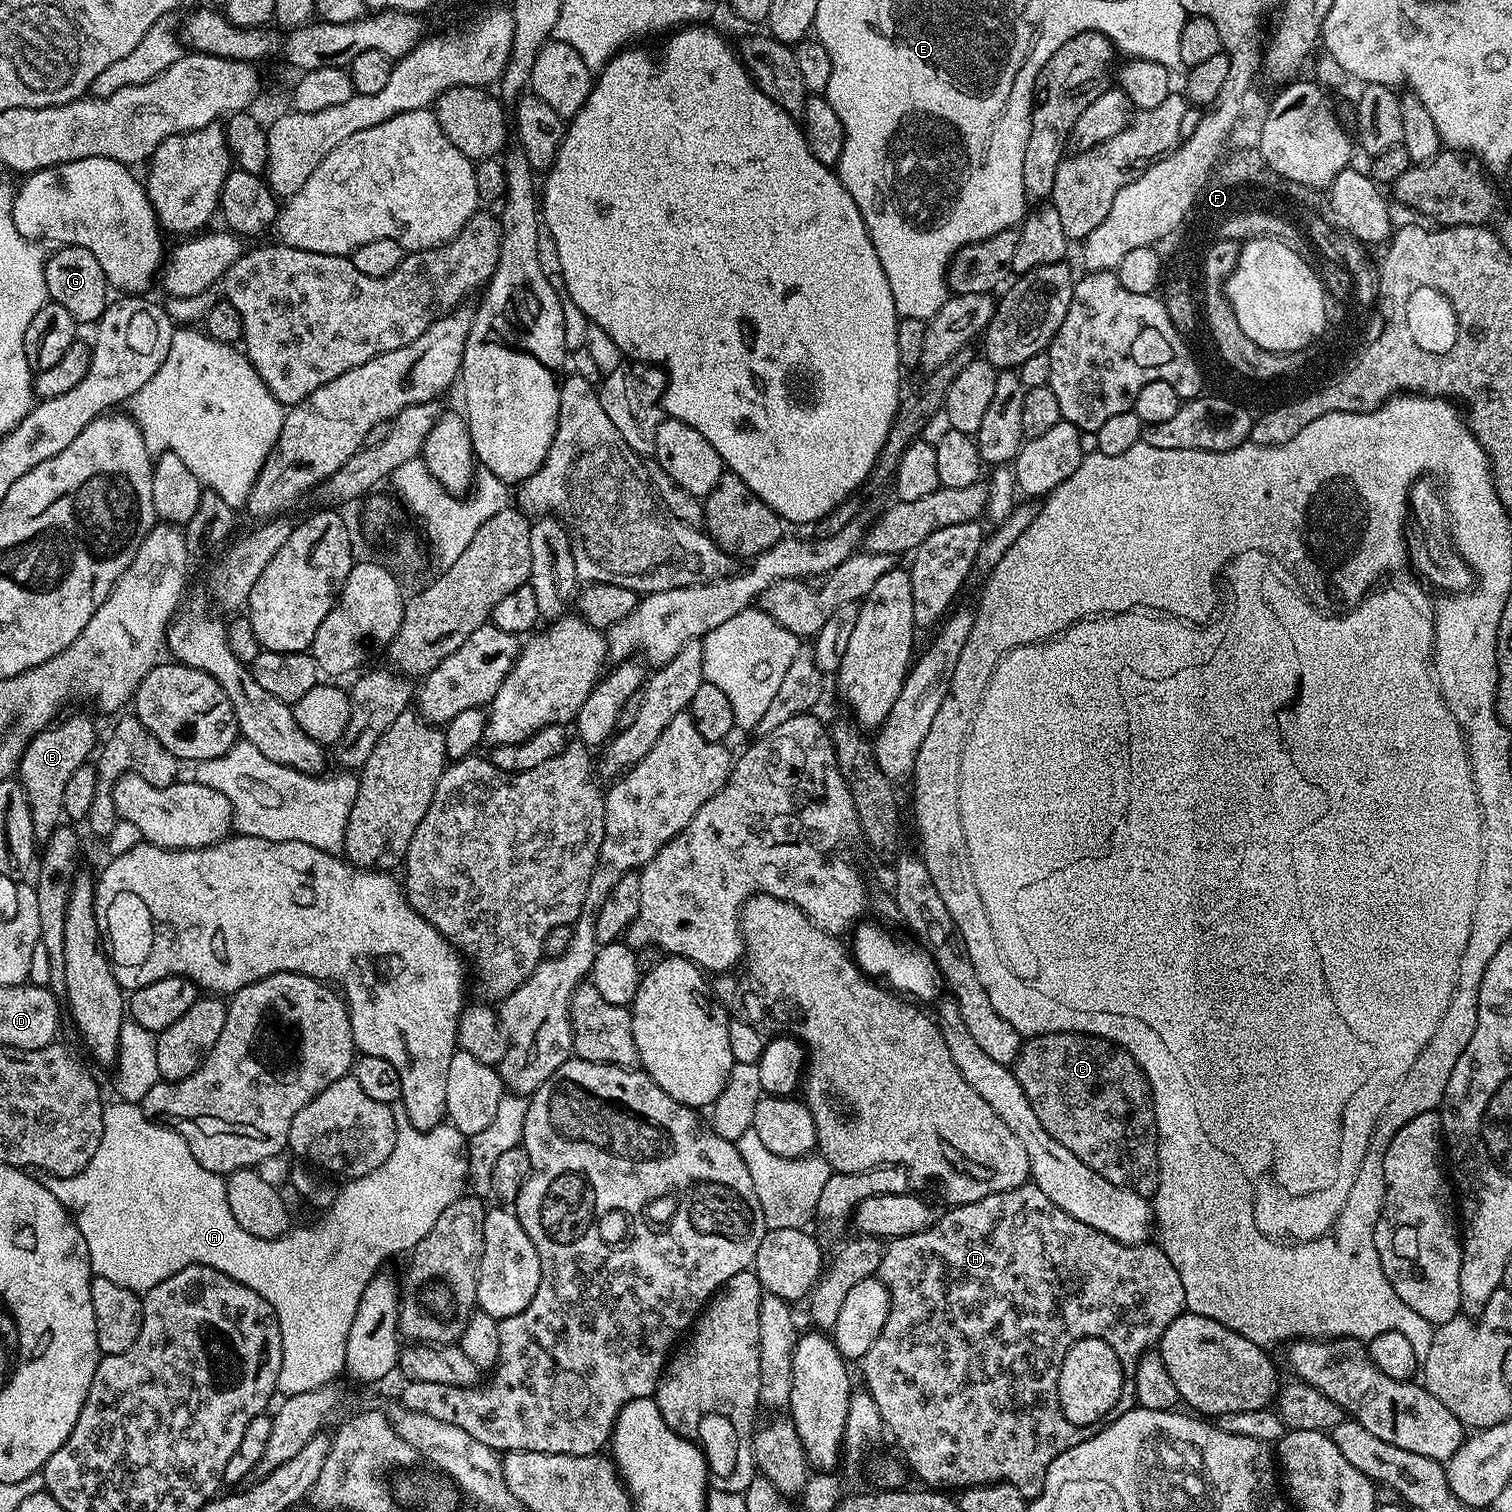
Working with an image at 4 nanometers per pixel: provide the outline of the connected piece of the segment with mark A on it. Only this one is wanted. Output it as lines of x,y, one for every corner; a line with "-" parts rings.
397,1102
392,1105
392,1113
396,1123
394,1151
391,1152
390,1158
386,1158
386,1162
382,1162
382,1166
378,1166
378,1170
370,1170
370,1174
366,1174
362,1178
347,1181
343,1185
345,1188
337,1196
335,1193
330,1207
323,1213
325,1216
321,1224
316,1224
313,1228
293,1227
290,1234
281,1236
279,1240
254,1238
254,1234
246,1234
246,1230
242,1230
242,1226
238,1226
238,1222
234,1222
234,1214
230,1214
230,1202
226,1198
226,1180
223,1175
202,1167
194,1158
194,1154
190,1154
190,1146
186,1146
182,1137
172,1128
165,1128
162,1124
147,1120
139,1104
115,1103
109,1103
105,1107
102,1118
102,1142
98,1142
98,1150
94,1150
94,1158
90,1158
88,1165
77,1176
45,1175
43,1177
44,1184
50,1190
50,1194
54,1194
54,1198
58,1198
58,1202
62,1202
64,1209
76,1221
78,1230
82,1230
82,1238
86,1238
93,1273
96,1276
107,1278
118,1286
126,1286
131,1292
143,1294
154,1286
158,1286
158,1282
166,1282
166,1278
178,1274
178,1270
191,1264
201,1264
202,1266
210,1266
214,1270
234,1278
234,1282
254,1290
262,1299
270,1302
270,1306
278,1318
278,1326
282,1334
282,1370
278,1370
276,1390
281,1397
306,1394
306,1390
329,1387
335,1381
332,1379
344,1372
346,1338
350,1334
350,1325
354,1323
354,1314
358,1314
358,1302
362,1302
362,1290
366,1290
366,1286
383,1269
380,1267
383,1266
384,1260
390,1256
398,1255
399,1252
405,1251
404,1253
407,1253
415,1248
418,1242
422,1242
422,1238
426,1238
426,1234
430,1234
430,1226
434,1226
434,1222
438,1222
442,1210
446,1210
446,1206
450,1206
450,1202
454,1202
459,1196
465,1195
466,1185
469,1183
468,1140
466,1137
454,1125
447,1122
440,1123
437,1128
431,1128
429,1132
420,1132
410,1122
404,1103

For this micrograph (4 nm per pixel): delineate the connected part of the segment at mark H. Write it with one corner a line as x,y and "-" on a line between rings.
1031,1182
1018,1186
1014,1190
1002,1190
998,1194
990,1194
986,1198
982,1198
978,1202
970,1202
969,1204
957,1204
947,1209
949,1212
942,1215
934,1224
920,1233
910,1234
908,1237
898,1237
887,1241
884,1257
880,1263
880,1271
878,1278
886,1287
890,1294
890,1314
886,1318
886,1326
882,1328
882,1334
878,1334
878,1338
874,1342
874,1346
870,1346
870,1350
866,1350
866,1354
859,1361
858,1367
864,1371
864,1382
866,1391
872,1395
874,1402
878,1406
878,1410
884,1419
885,1429
896,1439
896,1444
900,1447
900,1452
904,1455
906,1463
912,1467
912,1472
921,1480
921,1485
927,1486
933,1490
963,1490
966,1488
978,1488
985,1484
1013,1484
1024,1495
1025,1501
1031,1502
1042,1494
1044,1483
1046,1482
1046,1474
1050,1470
1050,1462
1054,1462
1054,1458
1058,1458
1058,1454
1062,1454
1066,1450
1070,1450
1074,1446
1078,1446
1078,1442
1086,1442
1093,1434
1091,1427
1083,1428
1074,1422
1070,1422
1062,1414
1060,1409
1060,1399
1058,1398
1058,1374
1062,1362
1066,1358
1066,1354
1070,1350
1070,1346
1087,1342
1089,1340
1098,1340
1106,1343
1118,1353
1118,1359
1121,1368
1124,1370
1124,1393
1120,1396
1118,1405
1120,1412
1128,1412
1132,1408
1137,1407
1136,1391
1134,1390
1134,1378
1132,1375
1136,1372
1138,1362
1144,1357
1145,1352
1151,1352
1159,1345
1162,1334
1166,1334
1166,1326
1170,1326
1170,1322
1174,1322
1174,1318
1178,1318
1186,1310
1186,1290
1182,1290
1182,1278
1180,1277
1180,1269
1177,1262
1171,1260
1169,1253
1165,1249
1157,1246
1152,1242
1131,1245
1118,1242
1114,1238
1110,1238
1106,1234
1102,1234
1098,1230
1094,1230
1092,1226
1086,1226
1086,1222
1078,1222
1078,1218
1074,1218
1070,1214
1066,1214
1066,1210
1062,1210
1058,1206
1054,1206
1054,1202
1050,1202
1050,1198
1046,1198
1046,1194
1042,1194
1042,1190
1038,1190
1038,1186

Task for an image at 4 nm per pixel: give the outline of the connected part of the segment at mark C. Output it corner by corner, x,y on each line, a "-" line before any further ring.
1081,1032
1042,1034
1025,1039
1021,1043
1020,1055
1016,1058
1014,1071
1026,1098
1030,1102
1030,1106
1034,1108
1034,1114
1038,1116
1038,1122
1042,1122
1042,1126
1046,1130
1046,1134
1050,1134
1050,1138
1058,1138
1058,1142
1062,1142
1062,1146
1066,1146
1066,1150
1072,1151
1077,1158
1082,1158
1082,1162
1086,1162
1086,1166
1090,1166
1090,1170
1102,1174
1102,1178
1106,1178
1106,1182
1130,1190
1145,1198
1154,1196
1158,1190
1159,1182
1159,1136
1156,1133
1155,1106
1152,1105
1151,1087
1144,1077
1143,1070
1139,1068
1138,1062
1126,1049
1120,1048
1119,1045
1108,1040
1103,1040
1097,1036
1087,1036

